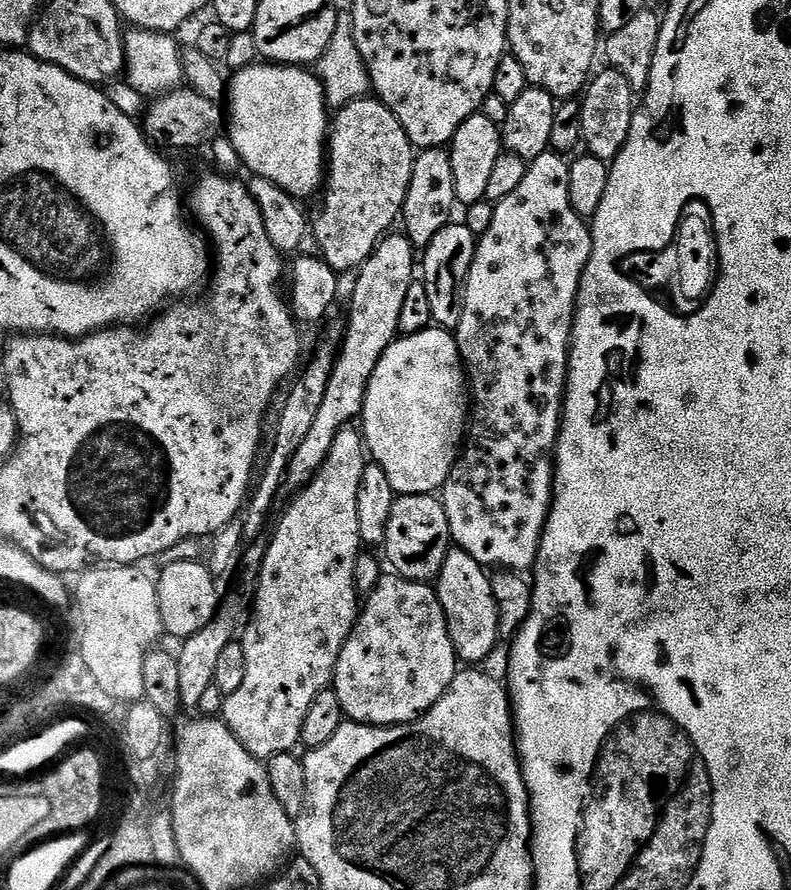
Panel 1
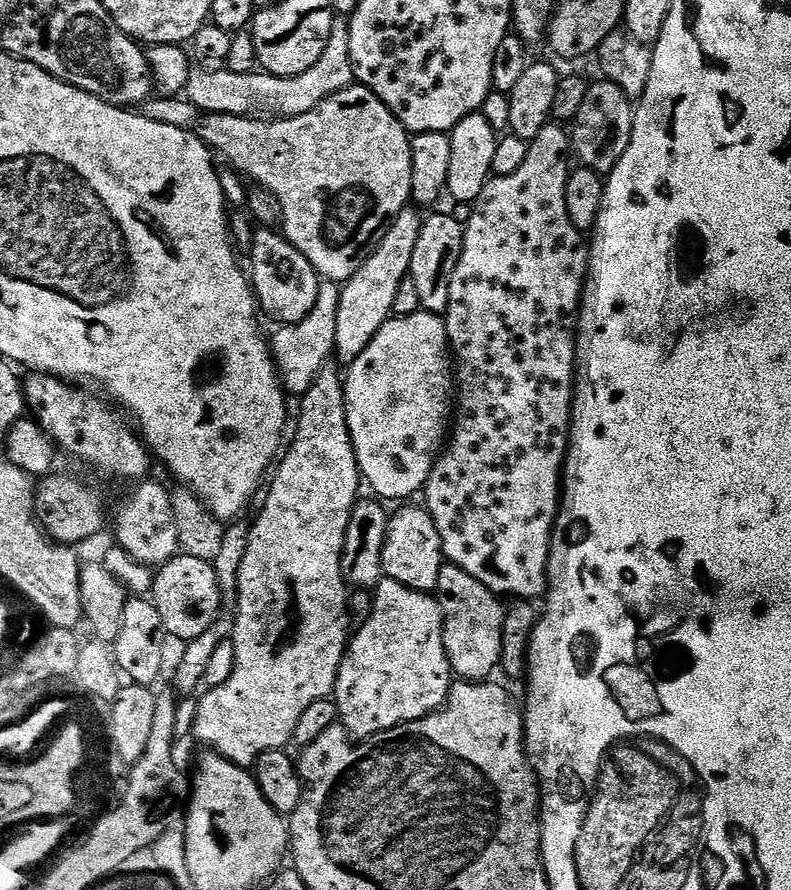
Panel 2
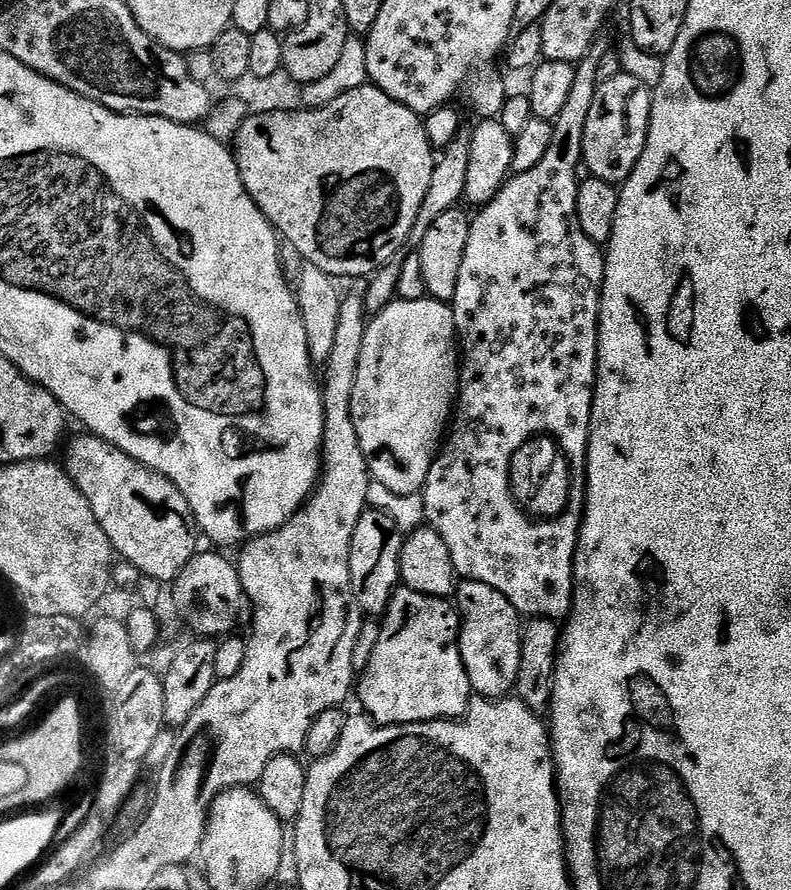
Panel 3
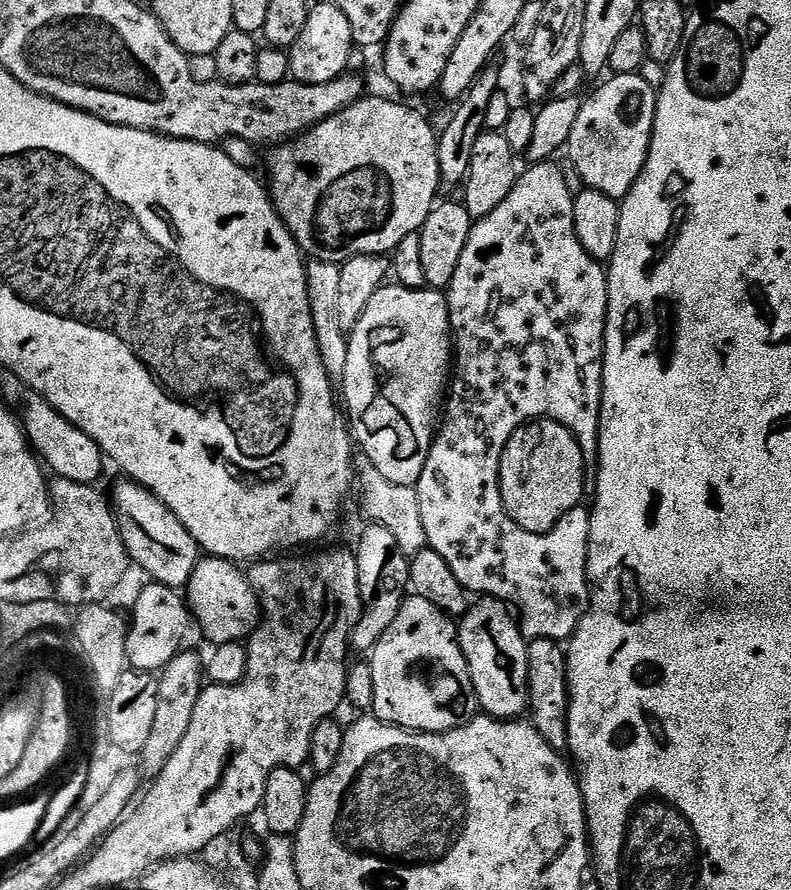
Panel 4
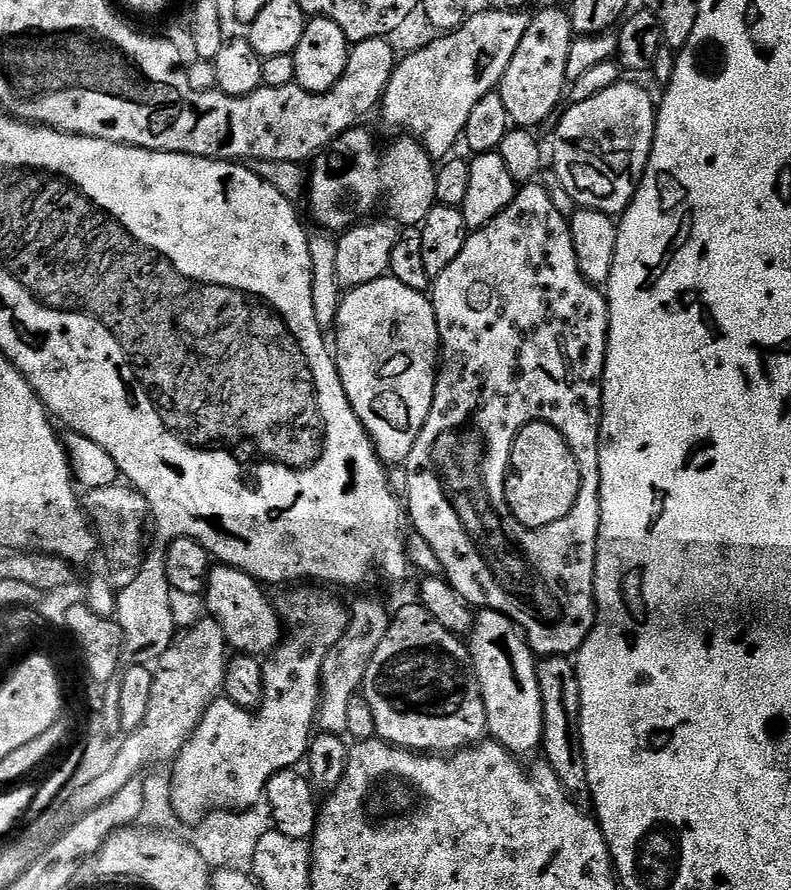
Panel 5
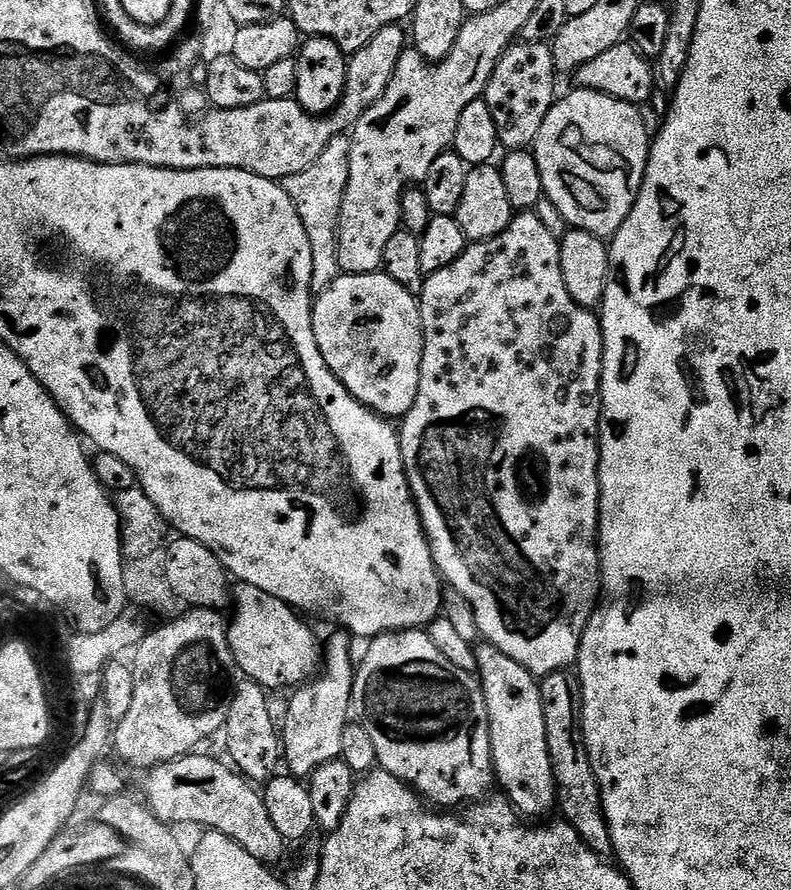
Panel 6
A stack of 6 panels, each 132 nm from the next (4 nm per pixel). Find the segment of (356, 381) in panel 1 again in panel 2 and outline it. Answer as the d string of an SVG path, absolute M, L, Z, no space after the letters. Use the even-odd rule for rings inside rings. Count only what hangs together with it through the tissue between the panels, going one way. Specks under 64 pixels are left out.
M409 206L396 217L376 252L361 266L357 274L343 285L339 297L340 317L336 349L339 358L341 356L345 360L345 365L351 366L364 354L384 324L393 319L397 311L396 299L400 296L400 287L409 279L415 250L419 246L420 231L424 229L424 220L415 210L417 211L415 207Z

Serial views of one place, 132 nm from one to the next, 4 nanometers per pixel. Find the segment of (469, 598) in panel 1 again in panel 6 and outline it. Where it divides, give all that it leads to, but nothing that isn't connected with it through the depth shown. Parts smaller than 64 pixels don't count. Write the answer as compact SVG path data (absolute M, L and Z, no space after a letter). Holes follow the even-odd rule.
M491 646L477 647L478 676L484 685L484 697L488 703L490 726L492 727L492 765L498 784L504 787L503 795L521 817L544 816L558 804L556 774L552 769L552 758L548 753L546 714L542 706L542 694L537 677L527 672L514 658L502 654L502 650Z

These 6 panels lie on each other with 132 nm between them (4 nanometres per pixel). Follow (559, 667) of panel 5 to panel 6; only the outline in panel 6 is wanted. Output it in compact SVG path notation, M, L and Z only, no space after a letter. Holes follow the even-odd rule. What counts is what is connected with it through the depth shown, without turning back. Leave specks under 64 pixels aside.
M571 671L552 672L539 681L540 693L542 694L542 706L546 714L546 732L548 734L548 753L552 758L552 769L556 774L556 784L559 795L562 797L562 808L564 804L563 819L571 824L574 830L586 842L590 850L605 858L613 855L612 839L608 829L608 819L604 816L604 803L600 797L600 783L594 772L588 750L584 747L584 733L582 731L582 689L580 681Z

